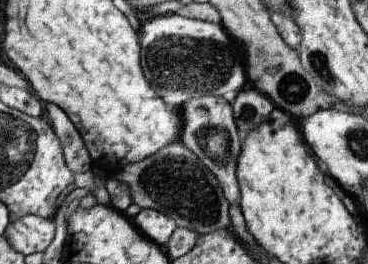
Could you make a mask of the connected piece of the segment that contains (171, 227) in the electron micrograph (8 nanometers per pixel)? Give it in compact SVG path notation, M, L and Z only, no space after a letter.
M142 209L133 219L149 239L161 246L166 246L177 229L175 220L155 209Z

